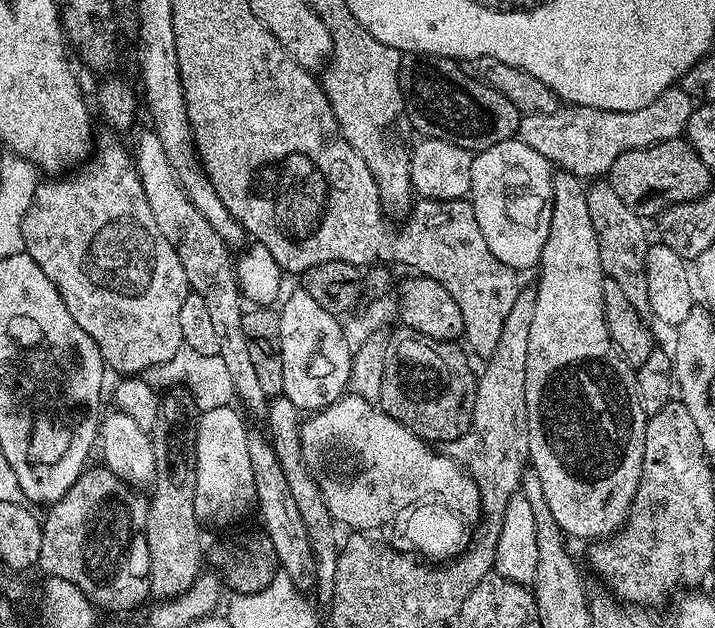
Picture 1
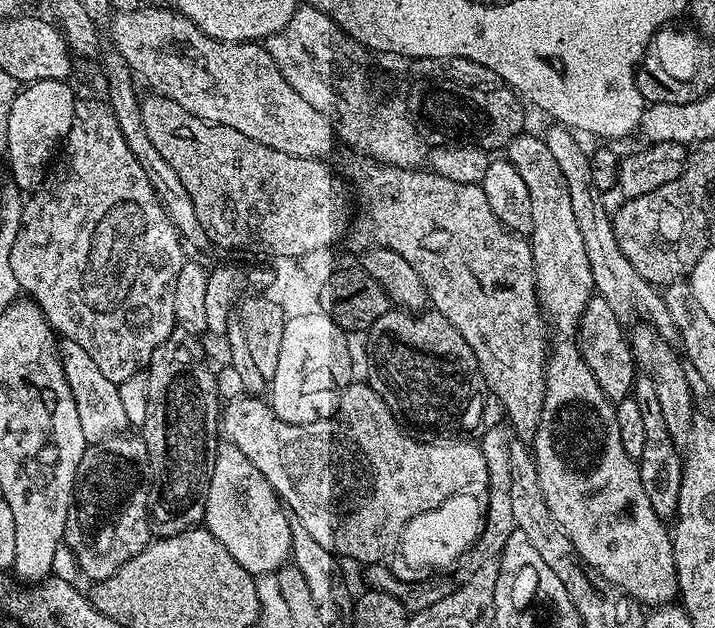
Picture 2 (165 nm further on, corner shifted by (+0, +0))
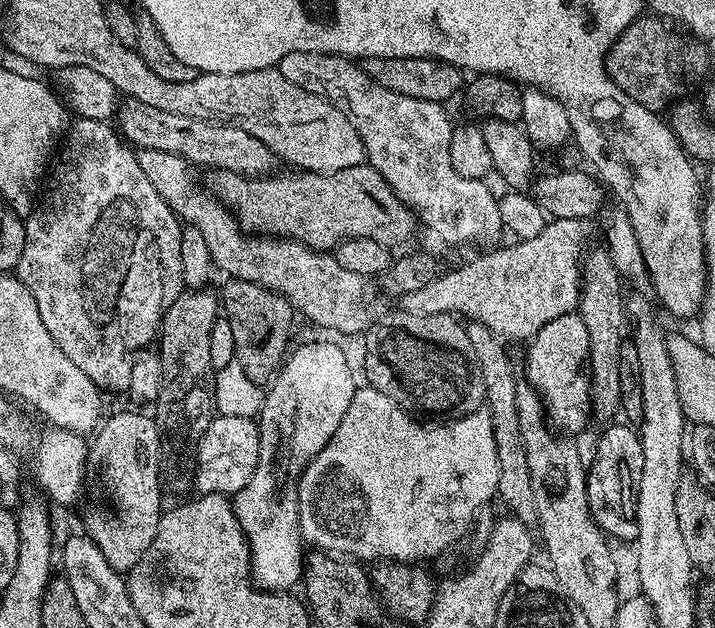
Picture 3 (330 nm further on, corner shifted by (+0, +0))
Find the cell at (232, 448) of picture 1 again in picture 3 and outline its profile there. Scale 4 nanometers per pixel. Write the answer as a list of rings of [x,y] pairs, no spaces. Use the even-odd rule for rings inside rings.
[[[316,340],[313,344],[300,344],[295,348],[296,345],[287,353],[286,359],[275,373],[258,415],[258,466],[249,483],[242,486],[242,490],[232,498],[235,516],[242,526],[251,554],[252,582],[266,592],[291,591],[303,579],[304,539],[298,514],[298,482],[304,473],[304,467],[316,457],[322,446],[326,446],[326,442],[330,442],[330,438],[334,438],[334,430],[338,430],[338,422],[342,422],[346,410],[350,410],[350,402],[357,389],[347,365],[348,353],[339,343],[336,345],[328,340]]]

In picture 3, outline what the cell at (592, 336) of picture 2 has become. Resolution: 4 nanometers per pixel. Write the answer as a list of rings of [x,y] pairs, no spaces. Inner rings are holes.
[[[579,311],[567,312],[562,314],[562,318],[546,322],[546,326],[542,326],[542,330],[532,337],[527,348],[526,380],[539,392],[551,423],[560,430],[582,427],[584,419],[590,416],[592,381],[588,366],[590,334],[586,334],[586,322],[582,322]]]

